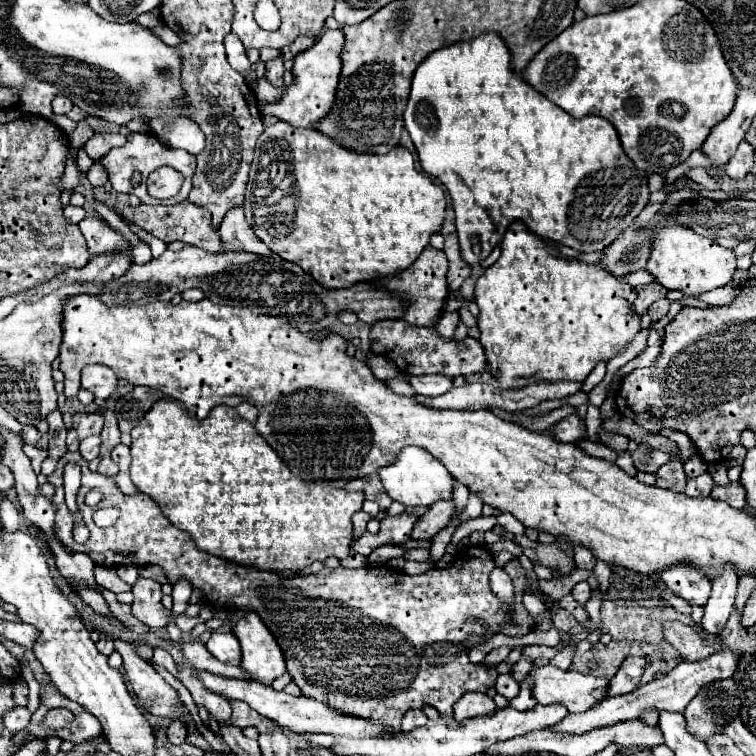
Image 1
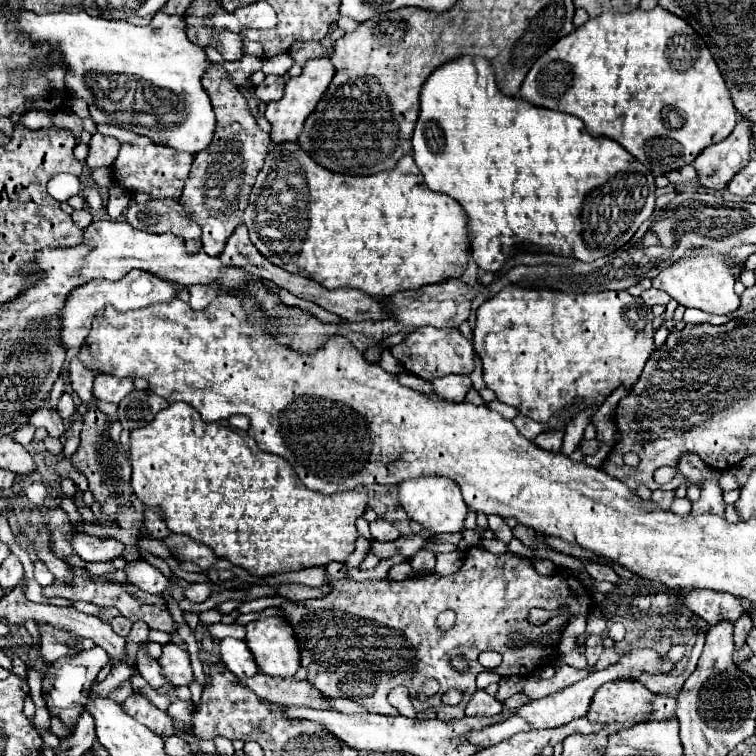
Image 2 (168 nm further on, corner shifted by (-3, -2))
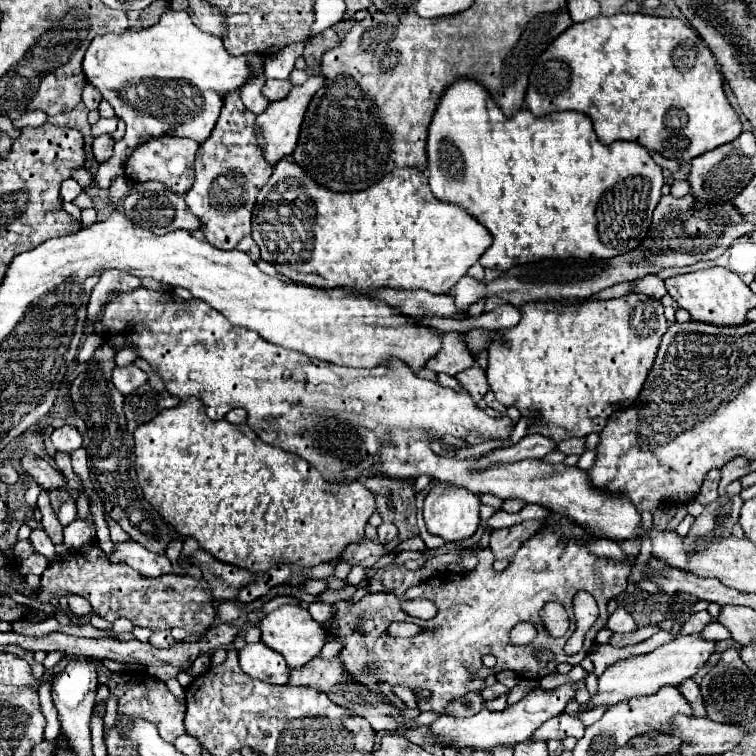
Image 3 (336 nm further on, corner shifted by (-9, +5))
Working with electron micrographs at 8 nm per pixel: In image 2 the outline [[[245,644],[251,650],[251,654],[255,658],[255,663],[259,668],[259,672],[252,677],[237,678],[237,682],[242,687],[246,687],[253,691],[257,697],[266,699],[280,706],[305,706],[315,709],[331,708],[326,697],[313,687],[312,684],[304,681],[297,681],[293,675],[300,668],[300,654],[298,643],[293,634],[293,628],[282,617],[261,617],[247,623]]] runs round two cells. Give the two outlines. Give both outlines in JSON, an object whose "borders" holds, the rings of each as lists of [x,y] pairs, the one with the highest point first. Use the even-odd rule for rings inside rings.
{"borders":[[[[261,617],[247,623],[245,644],[251,650],[259,672],[269,677],[294,677],[300,668],[298,643],[293,634],[293,628],[282,617]]],[[[257,672],[252,677],[237,678],[242,687],[253,691],[257,697],[266,699],[280,706],[305,706],[315,709],[331,708],[326,697],[313,687],[312,684],[304,681],[297,681],[294,677],[269,677]]]]}

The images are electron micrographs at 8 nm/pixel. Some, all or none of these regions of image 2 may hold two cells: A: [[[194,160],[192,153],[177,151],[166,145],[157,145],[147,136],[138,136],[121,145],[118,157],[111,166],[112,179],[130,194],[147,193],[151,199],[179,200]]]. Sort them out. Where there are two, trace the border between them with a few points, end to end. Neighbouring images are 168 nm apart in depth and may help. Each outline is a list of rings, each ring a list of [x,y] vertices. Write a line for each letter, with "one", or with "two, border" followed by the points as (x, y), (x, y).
A: one

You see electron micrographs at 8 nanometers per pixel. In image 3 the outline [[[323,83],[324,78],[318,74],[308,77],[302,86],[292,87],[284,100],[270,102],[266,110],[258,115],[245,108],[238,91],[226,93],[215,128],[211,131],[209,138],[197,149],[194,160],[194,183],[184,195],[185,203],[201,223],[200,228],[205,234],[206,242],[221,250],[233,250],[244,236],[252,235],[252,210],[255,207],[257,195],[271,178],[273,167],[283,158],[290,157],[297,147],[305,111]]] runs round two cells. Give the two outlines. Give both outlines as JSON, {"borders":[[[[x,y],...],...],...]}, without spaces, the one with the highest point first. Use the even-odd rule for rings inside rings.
{"borders":[[[[318,74],[308,77],[308,80],[302,86],[292,87],[291,92],[284,100],[270,102],[265,111],[256,115],[256,139],[258,139],[258,144],[263,150],[263,157],[270,167],[275,167],[280,160],[290,157],[290,154],[297,147],[297,139],[299,138],[305,111],[323,83],[324,78]]],[[[238,91],[226,93],[223,108],[211,131],[209,138],[197,149],[194,160],[195,179],[191,188],[184,195],[184,200],[191,212],[199,219],[206,242],[221,250],[233,250],[244,236],[252,235],[252,210],[261,188],[271,178],[273,167],[263,157],[263,150],[256,139],[256,114],[249,112]]]]}

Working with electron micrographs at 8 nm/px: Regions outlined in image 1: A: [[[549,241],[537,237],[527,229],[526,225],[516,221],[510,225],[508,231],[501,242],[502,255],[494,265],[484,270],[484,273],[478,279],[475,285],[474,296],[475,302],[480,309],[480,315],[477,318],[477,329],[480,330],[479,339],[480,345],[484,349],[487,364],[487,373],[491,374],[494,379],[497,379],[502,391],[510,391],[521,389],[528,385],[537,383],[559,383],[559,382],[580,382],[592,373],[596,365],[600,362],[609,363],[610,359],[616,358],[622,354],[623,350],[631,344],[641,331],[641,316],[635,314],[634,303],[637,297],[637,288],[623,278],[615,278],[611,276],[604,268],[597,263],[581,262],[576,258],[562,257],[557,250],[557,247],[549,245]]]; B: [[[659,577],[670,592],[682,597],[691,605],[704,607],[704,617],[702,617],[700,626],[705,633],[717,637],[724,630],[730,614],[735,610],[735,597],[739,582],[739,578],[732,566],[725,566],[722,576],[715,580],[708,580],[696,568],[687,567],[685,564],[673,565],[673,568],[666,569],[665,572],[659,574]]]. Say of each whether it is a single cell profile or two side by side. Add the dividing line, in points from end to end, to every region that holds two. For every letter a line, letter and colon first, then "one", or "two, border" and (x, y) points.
A: one
B: two, border (711, 580), (711, 590), (705, 606)

